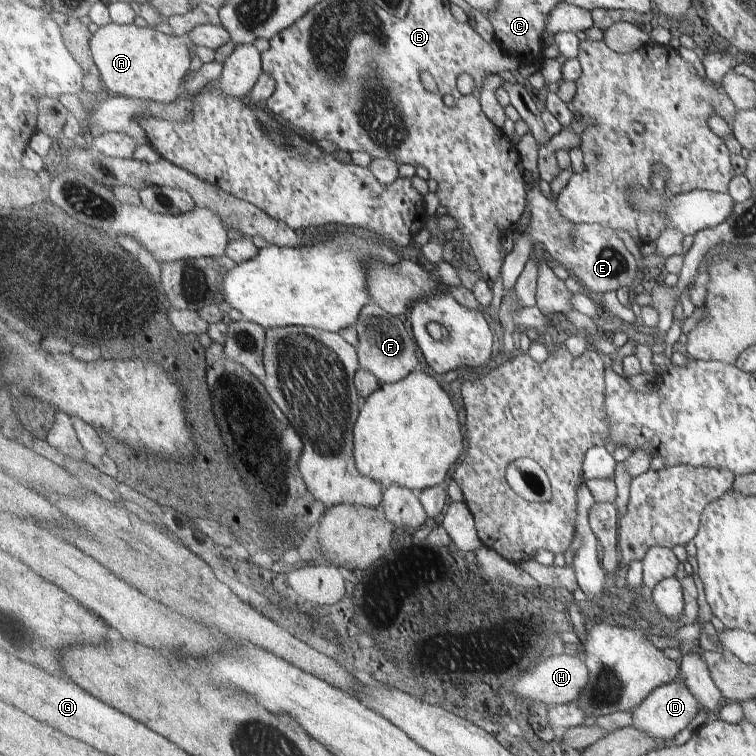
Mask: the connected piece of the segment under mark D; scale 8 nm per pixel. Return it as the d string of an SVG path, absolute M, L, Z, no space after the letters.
M682 677L655 690L639 708L632 709L632 712L632 725L641 732L647 732L651 738L655 738L659 749L670 743L673 736L679 734L683 728L697 725L702 721L700 699L693 694L693 690L689 690L688 683Z

